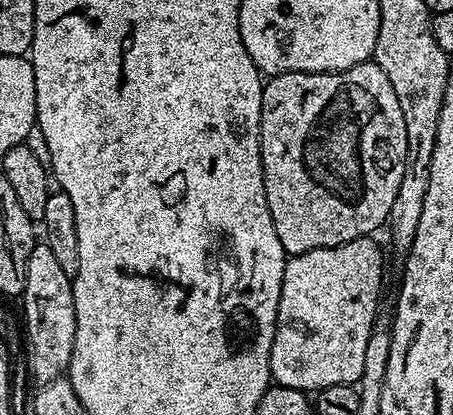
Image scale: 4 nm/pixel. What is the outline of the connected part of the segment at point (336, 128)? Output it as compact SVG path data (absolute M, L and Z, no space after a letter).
M374 61L359 63L345 71L331 73L306 73L305 71L287 71L281 75L271 76L264 83L262 93L262 113L260 114L260 160L264 170L264 188L266 189L266 205L270 205L270 217L274 221L274 230L278 233L278 241L282 241L282 249L289 256L301 255L323 247L337 247L346 241L363 239L371 236L385 226L388 214L394 205L394 197L398 197L398 185L409 174L408 142L406 141L406 121L402 117L402 105L398 105L398 97L394 93L394 85L390 85L390 77L382 73L382 69Z

